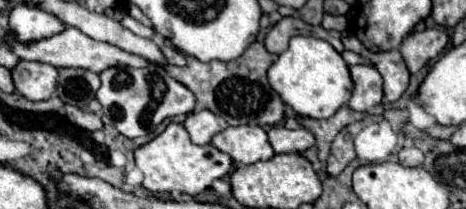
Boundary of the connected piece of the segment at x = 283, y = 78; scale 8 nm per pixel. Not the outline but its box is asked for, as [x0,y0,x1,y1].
[267,37,353,119]

